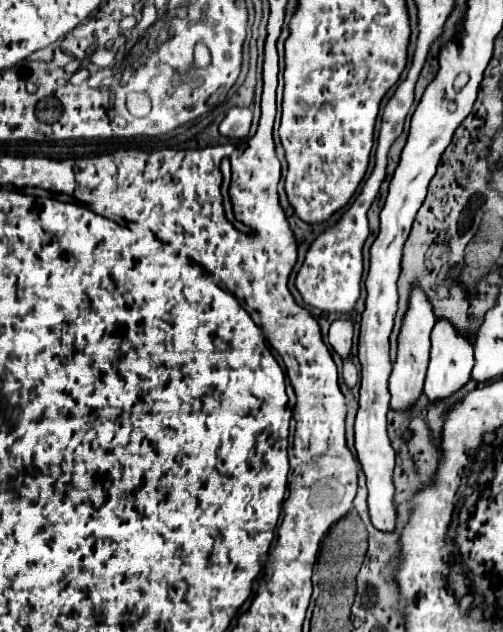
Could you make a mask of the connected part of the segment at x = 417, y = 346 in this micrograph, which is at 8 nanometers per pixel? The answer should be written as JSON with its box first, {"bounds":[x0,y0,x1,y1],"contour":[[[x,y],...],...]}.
{"bounds":[389,287,435,411],"contour":[[[415,287],[411,291],[409,309],[403,319],[403,327],[399,333],[399,349],[397,349],[397,361],[393,365],[393,373],[389,379],[389,391],[391,391],[391,409],[393,411],[405,411],[411,405],[415,405],[415,399],[423,393],[423,381],[427,375],[427,363],[429,363],[429,351],[431,351],[431,327],[435,325],[431,303],[427,301],[425,293]]]}

